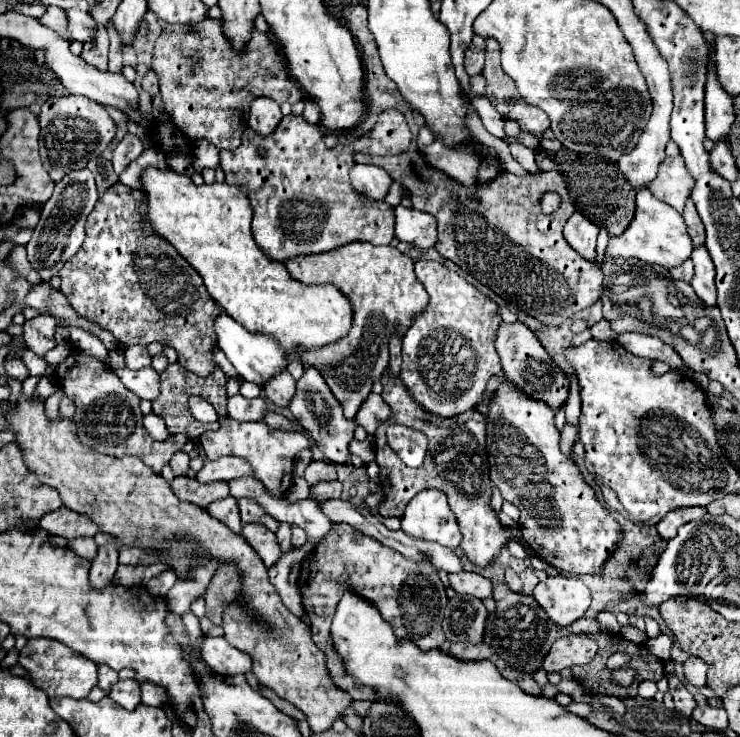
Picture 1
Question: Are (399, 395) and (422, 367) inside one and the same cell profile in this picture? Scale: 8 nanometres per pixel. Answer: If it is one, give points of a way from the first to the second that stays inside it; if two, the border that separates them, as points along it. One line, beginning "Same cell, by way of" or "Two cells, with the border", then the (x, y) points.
Two cells, with the border (400, 374), (404, 385), (410, 390), (412, 397), (430, 413), (438, 414), (440, 417), (454, 418), (468, 409), (476, 408)

